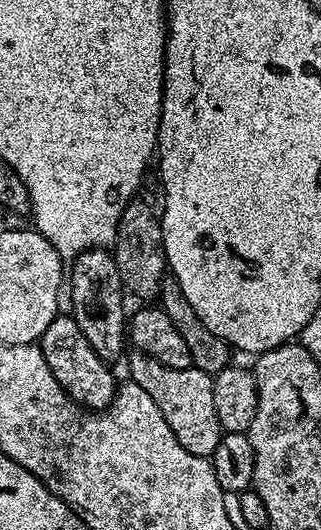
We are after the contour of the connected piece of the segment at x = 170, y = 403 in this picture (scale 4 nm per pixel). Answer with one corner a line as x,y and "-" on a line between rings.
136,353
129,359
128,378
134,383
143,385
147,393
151,393
155,405
159,405
159,413
171,425
171,433
175,433
175,441
187,449
187,453
195,453
212,457
215,445
219,445
223,434
219,425
219,417
215,413
215,393
213,392
213,376
191,366
187,369
171,369
150,355

